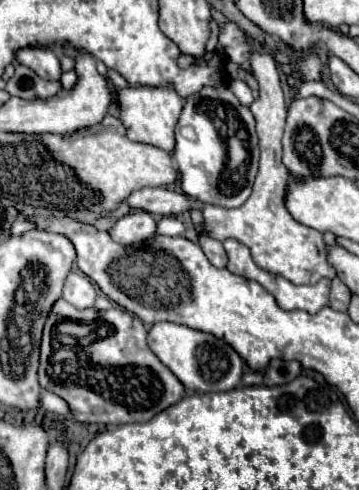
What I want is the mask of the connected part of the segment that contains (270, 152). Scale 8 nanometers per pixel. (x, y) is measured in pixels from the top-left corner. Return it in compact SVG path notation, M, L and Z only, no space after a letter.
M246 35L246 41L252 47L250 67L260 85L260 97L250 105L250 111L256 117L256 131L258 131L258 143L260 143L260 169L256 175L254 191L242 207L238 209L224 209L216 205L202 207L202 215L204 215L202 233L218 241L236 239L244 243L252 251L252 259L258 267L262 267L268 273L280 275L292 281L294 285L316 283L322 277L334 279L334 269L326 263L326 245L324 245L322 233L296 223L284 207L288 169L284 169L284 163L282 163L282 143L280 143L284 133L284 123L286 123L286 103L280 87L280 73L272 55L262 53L258 49L260 45L256 45L256 41L250 35Z

